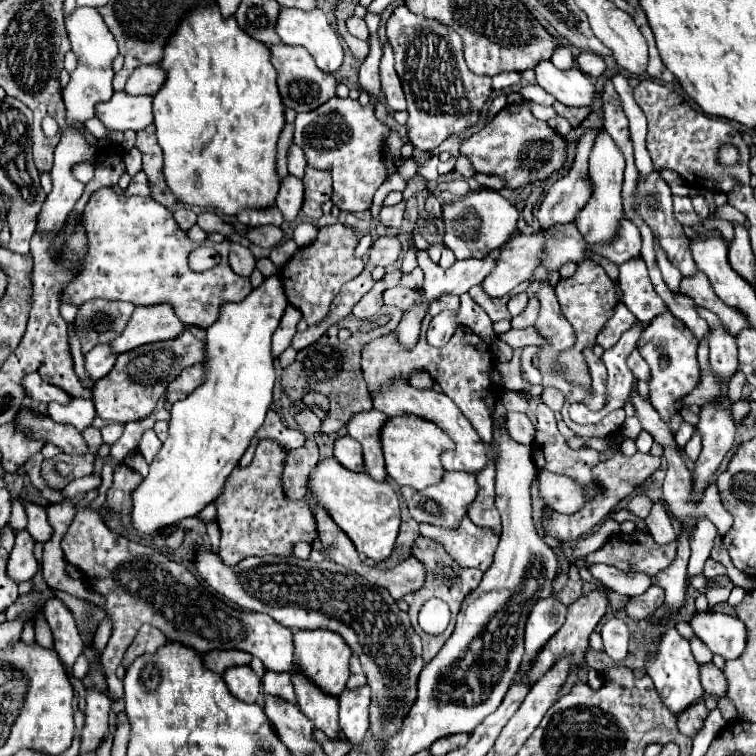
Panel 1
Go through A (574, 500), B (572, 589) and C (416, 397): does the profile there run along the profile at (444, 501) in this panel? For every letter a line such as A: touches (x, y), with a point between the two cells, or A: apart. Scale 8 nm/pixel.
A: apart
B: apart
C: touches (461, 471)

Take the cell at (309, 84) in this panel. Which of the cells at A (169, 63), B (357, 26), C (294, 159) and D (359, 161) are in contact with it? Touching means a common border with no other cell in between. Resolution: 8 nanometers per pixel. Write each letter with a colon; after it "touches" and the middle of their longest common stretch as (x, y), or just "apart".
A: touches (275, 78)
B: apart
C: apart
D: touches (317, 107)

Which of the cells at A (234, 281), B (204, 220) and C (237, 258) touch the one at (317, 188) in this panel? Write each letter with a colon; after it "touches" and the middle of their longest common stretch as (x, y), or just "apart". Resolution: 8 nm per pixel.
A: apart
B: apart
C: apart

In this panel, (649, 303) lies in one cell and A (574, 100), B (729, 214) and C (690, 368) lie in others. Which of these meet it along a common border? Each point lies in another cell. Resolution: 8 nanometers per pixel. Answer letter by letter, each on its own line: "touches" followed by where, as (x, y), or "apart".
A: apart
B: apart
C: touches (655, 317)

